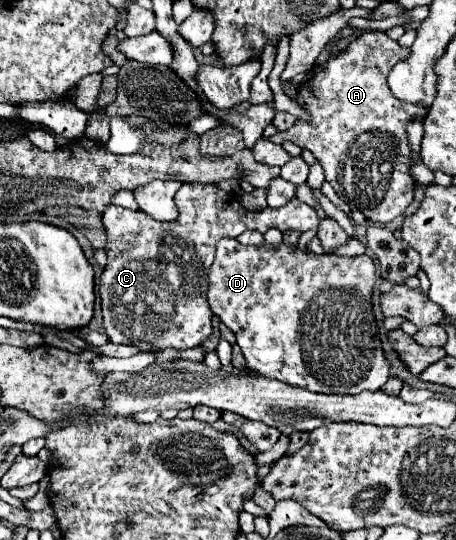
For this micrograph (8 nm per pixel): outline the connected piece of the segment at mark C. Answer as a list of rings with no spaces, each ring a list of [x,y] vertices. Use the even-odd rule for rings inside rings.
[[[183,184],[177,192],[179,218],[173,222],[157,222],[145,212],[133,212],[121,206],[107,206],[103,214],[103,226],[107,234],[109,260],[99,282],[99,296],[103,308],[103,326],[111,342],[133,344],[139,350],[187,350],[201,346],[213,332],[213,314],[209,308],[205,290],[207,290],[207,272],[215,258],[215,244],[219,238],[237,238],[245,230],[257,230],[265,234],[269,228],[281,232],[297,230],[305,232],[315,228],[315,210],[301,200],[293,198],[283,208],[265,208],[259,212],[245,210],[233,194],[219,190],[215,184]]]

